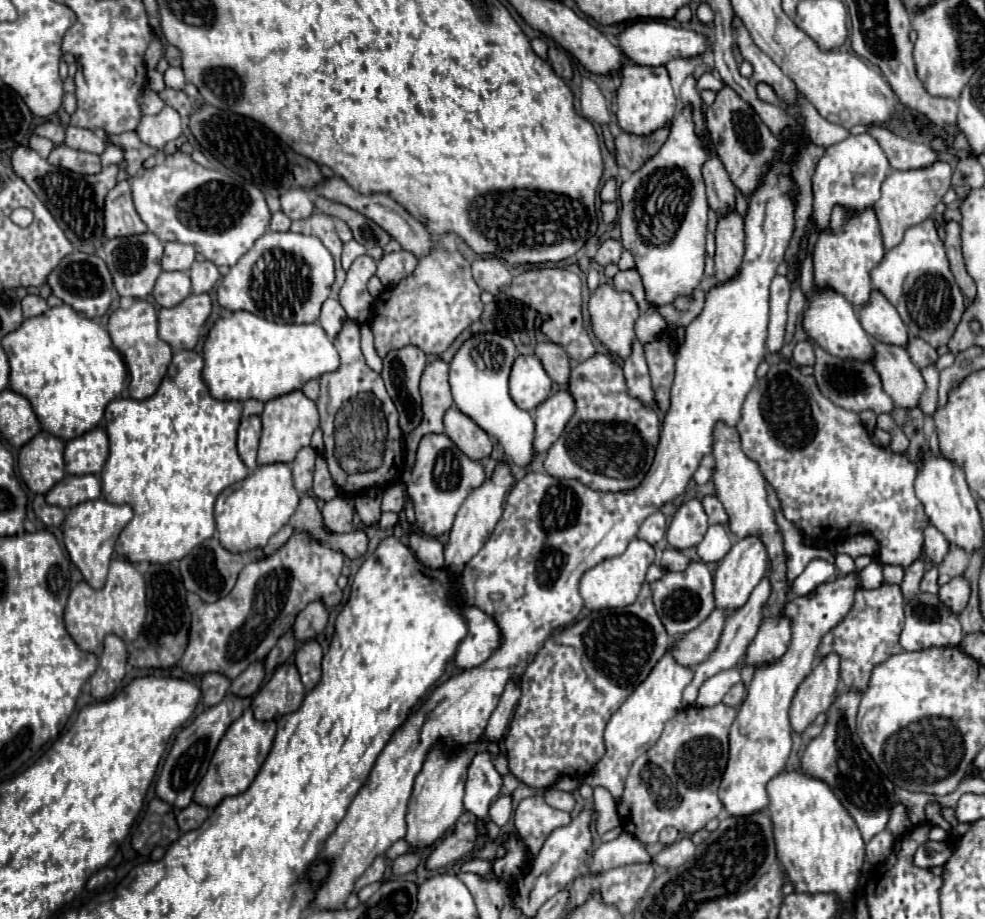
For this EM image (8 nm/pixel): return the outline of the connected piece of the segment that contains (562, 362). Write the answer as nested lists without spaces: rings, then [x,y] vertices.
[[[543,341],[537,345],[535,355],[539,357],[539,361],[543,363],[545,371],[549,373],[549,377],[565,387],[569,383],[569,373],[571,373],[571,365],[569,365],[569,355],[561,349],[561,345],[555,345],[551,341]]]

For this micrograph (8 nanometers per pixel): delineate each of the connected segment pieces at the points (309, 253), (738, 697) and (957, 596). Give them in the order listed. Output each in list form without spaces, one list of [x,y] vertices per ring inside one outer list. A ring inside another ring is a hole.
[[[267,231],[223,277],[217,289],[217,301],[227,311],[249,311],[273,323],[315,323],[319,319],[321,305],[331,297],[333,281],[335,281],[333,257],[317,237],[291,231],[287,233]]]
[[[737,683],[725,697],[723,697],[723,703],[729,705],[729,707],[739,707],[743,701],[743,683]]]
[[[953,577],[947,585],[939,589],[939,597],[947,609],[953,609],[953,613],[959,615],[969,601],[969,591],[969,583],[963,577]]]

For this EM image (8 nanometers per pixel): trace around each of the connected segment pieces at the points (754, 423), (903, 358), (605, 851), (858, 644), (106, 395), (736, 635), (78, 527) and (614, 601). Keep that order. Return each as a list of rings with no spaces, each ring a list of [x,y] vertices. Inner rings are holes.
[[[781,361],[777,365],[771,365],[771,369],[767,371],[765,377],[757,379],[757,383],[753,385],[751,393],[747,395],[747,399],[743,403],[741,419],[737,423],[737,431],[739,431],[739,435],[743,435],[743,451],[747,453],[747,457],[751,457],[751,459],[755,459],[759,463],[765,479],[777,491],[777,499],[781,501],[781,511],[783,511],[785,519],[791,521],[803,533],[803,537],[809,537],[809,539],[829,539],[829,541],[835,541],[835,543],[843,543],[847,537],[853,537],[853,535],[859,535],[859,533],[869,533],[879,543],[879,559],[881,559],[881,563],[909,567],[919,557],[919,553],[923,549],[925,525],[929,525],[929,517],[925,517],[923,505],[915,497],[915,479],[917,479],[917,469],[921,469],[921,461],[909,461],[903,453],[893,453],[893,451],[889,451],[885,447],[877,447],[871,441],[869,431],[863,427],[863,423],[859,419],[859,413],[841,409],[839,405],[833,405],[833,401],[829,401],[825,395],[821,395],[821,391],[817,389],[813,377],[803,375],[797,365]]]
[[[875,343],[875,351],[877,357],[873,365],[881,375],[885,393],[901,409],[919,407],[919,399],[925,391],[925,379],[921,375],[921,369],[909,359],[907,349]]]
[[[623,831],[617,839],[603,843],[595,849],[591,861],[591,873],[601,873],[627,863],[649,863],[649,861],[651,857],[641,845],[641,841]]]
[[[881,585],[877,589],[857,589],[853,609],[843,617],[843,621],[833,627],[819,643],[817,655],[827,657],[829,653],[837,653],[841,657],[841,679],[843,685],[853,693],[863,693],[869,685],[871,669],[891,655],[901,651],[899,635],[903,629],[903,597],[899,585]]]
[[[69,305],[51,307],[47,313],[39,317],[25,319],[17,331],[3,337],[1,345],[11,365],[11,375],[9,375],[11,389],[29,399],[45,431],[65,441],[79,437],[81,433],[87,433],[89,429],[95,429],[97,423],[103,419],[103,413],[109,401],[119,397],[127,387],[125,361],[121,353],[115,349],[107,329],[101,327],[97,321],[79,315]]]
[[[765,575],[765,577],[761,579],[761,583],[753,589],[749,601],[747,601],[741,609],[737,609],[737,611],[727,619],[725,629],[723,629],[723,633],[721,633],[721,641],[717,643],[717,649],[713,651],[713,657],[709,657],[709,661],[703,661],[701,665],[693,667],[693,673],[695,673],[695,675],[693,675],[693,681],[691,681],[691,683],[685,687],[685,691],[683,691],[683,705],[685,705],[685,707],[695,705],[699,687],[701,687],[709,677],[713,677],[713,675],[719,673],[719,671],[733,669],[733,667],[743,659],[747,645],[751,643],[751,639],[755,637],[755,633],[757,633],[757,629],[759,629],[759,625],[761,625],[761,613],[763,613],[765,601],[767,601],[767,597],[769,597],[769,591],[771,591],[771,585],[769,585],[769,579],[767,579],[767,575]]]
[[[105,499],[85,501],[69,509],[63,523],[63,545],[75,567],[83,573],[85,581],[93,589],[101,589],[105,585],[111,555],[115,551],[115,541],[121,529],[125,529],[125,525],[131,519],[133,519],[133,509],[129,509],[129,505],[113,505]]]
[[[633,539],[627,547],[627,551],[619,557],[611,557],[603,563],[599,563],[597,567],[589,569],[583,579],[581,579],[581,597],[585,601],[585,607],[595,611],[595,609],[611,609],[611,607],[625,607],[625,605],[631,605],[639,591],[641,591],[641,585],[645,581],[645,575],[647,575],[647,569],[649,565],[653,563],[655,559],[655,551],[653,547],[647,543],[647,541],[641,541],[641,539]]]

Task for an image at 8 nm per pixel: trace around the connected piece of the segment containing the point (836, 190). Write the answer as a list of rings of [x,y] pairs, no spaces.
[[[869,133],[849,135],[845,141],[825,149],[813,175],[813,225],[817,231],[829,229],[831,211],[835,205],[843,207],[847,213],[861,213],[879,199],[879,187],[887,173],[891,171],[883,149]]]

